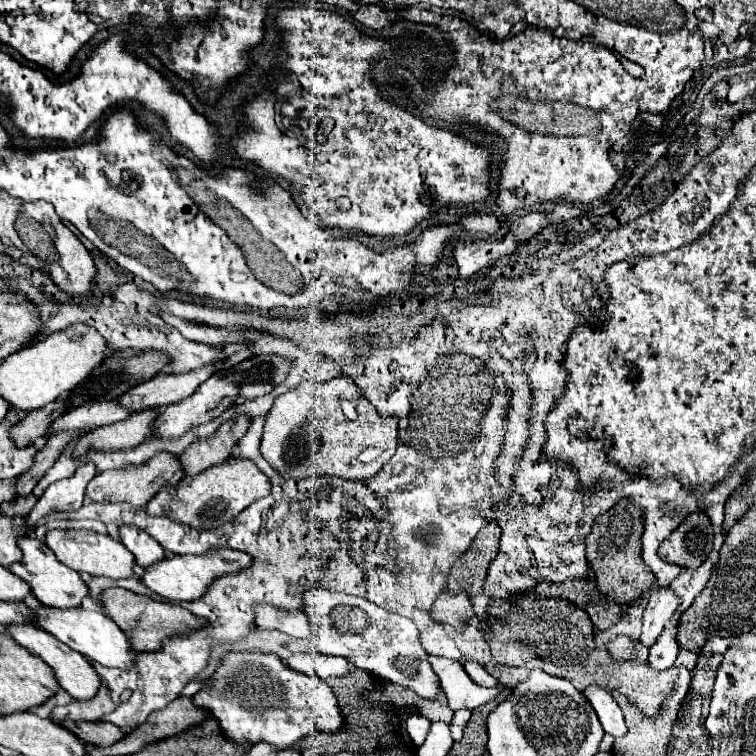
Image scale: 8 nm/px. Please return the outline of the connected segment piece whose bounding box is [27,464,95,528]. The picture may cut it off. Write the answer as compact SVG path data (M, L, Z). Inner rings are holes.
M83 464L71 478L53 482L43 496L37 500L35 508L27 516L27 528L33 528L37 520L45 518L51 512L73 512L81 508L85 498L85 486L95 476L93 464Z

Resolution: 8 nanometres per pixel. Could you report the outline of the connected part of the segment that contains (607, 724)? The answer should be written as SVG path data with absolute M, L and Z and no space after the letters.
M589 686L583 694L591 702L591 706L595 708L595 712L599 716L599 722L601 722L601 726L603 726L603 730L607 734L611 734L613 738L619 738L623 732L627 732L623 712L621 712L617 702L613 700L613 696L605 688Z

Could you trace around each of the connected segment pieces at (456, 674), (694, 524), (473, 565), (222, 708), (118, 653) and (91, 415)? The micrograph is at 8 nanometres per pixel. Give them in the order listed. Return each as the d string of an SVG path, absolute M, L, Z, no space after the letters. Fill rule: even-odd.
M431 656L431 666L441 680L441 688L449 700L451 710L459 710L459 708L475 710L477 706L493 700L503 690L511 690L509 686L503 686L503 684L492 688L477 686L467 676L463 666L459 662L453 662L453 660ZM467 698L469 698L469 704L467 704Z
M703 512L689 514L659 546L657 554L679 568L697 568L713 550L713 528Z
M489 522L477 534L467 554L463 554L463 558L459 558L449 572L449 592L465 592L467 596L477 596L483 590L489 564L499 552L499 536L501 528L495 522Z
M231 652L211 680L213 686L197 692L193 700L209 710L219 720L223 734L235 742L269 742L283 750L311 732L343 728L343 712L327 682L287 668L275 654Z
M41 608L35 614L37 614L35 622L39 628L51 632L57 640L65 642L75 652L81 652L85 658L119 670L131 670L131 666L135 666L135 650L129 638L123 634L123 630L119 630L119 626L115 626L115 622L111 622L107 614L85 608L75 608L75 610Z
M117 400L93 402L93 404L85 404L81 408L69 410L67 414L59 416L51 424L47 436L53 436L57 432L91 432L95 428L115 424L127 416L129 416L129 410L119 406Z

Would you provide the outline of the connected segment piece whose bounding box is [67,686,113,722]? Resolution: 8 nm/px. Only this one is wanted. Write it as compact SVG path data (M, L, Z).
M101 686L99 694L87 702L73 700L69 704L69 720L83 720L83 722L97 722L103 720L113 710L113 702L109 700L109 690Z

